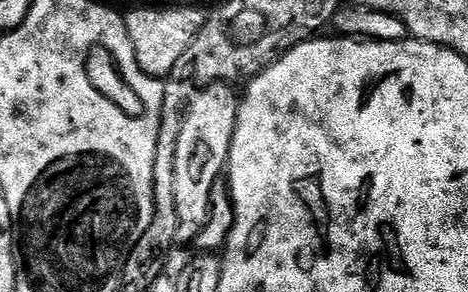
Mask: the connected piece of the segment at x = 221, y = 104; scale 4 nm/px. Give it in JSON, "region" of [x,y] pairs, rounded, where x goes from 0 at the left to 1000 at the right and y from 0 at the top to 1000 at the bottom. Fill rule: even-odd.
{"region":[[[489,284],[447,291],[427,305],[404,349],[387,408],[382,490],[374,503],[374,723],[382,736],[378,839],[410,842],[434,764],[442,764],[451,654],[483,589],[489,507],[506,418],[511,318]]]}

